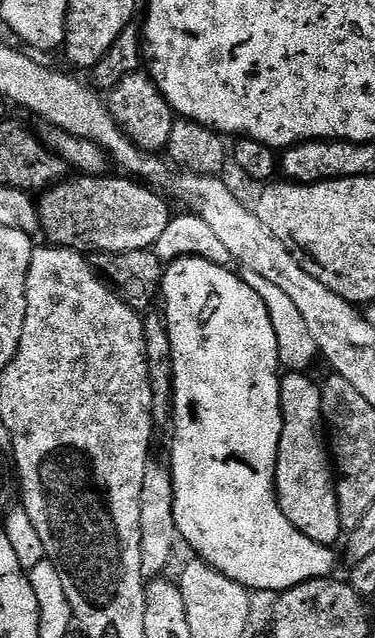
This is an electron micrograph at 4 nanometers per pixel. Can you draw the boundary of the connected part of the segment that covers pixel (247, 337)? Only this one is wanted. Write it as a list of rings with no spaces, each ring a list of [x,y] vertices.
[[[182,257],[176,258],[170,261],[168,265],[164,267],[163,273],[159,278],[159,298],[165,301],[165,315],[163,315],[163,321],[165,323],[165,330],[169,334],[169,343],[171,344],[171,356],[170,360],[173,361],[173,405],[171,407],[171,427],[175,432],[175,436],[178,440],[177,446],[173,450],[173,462],[171,461],[171,473],[173,475],[173,511],[175,512],[175,524],[177,525],[177,532],[182,543],[185,542],[194,550],[192,552],[198,559],[201,559],[208,565],[213,566],[225,577],[229,577],[233,581],[237,581],[241,586],[245,586],[250,592],[256,592],[256,590],[281,590],[277,592],[288,592],[298,586],[303,586],[312,583],[314,580],[325,580],[330,577],[329,574],[337,566],[337,558],[339,562],[339,554],[336,549],[321,546],[315,540],[311,540],[307,536],[303,536],[303,532],[299,532],[299,528],[295,528],[295,524],[291,524],[291,520],[287,520],[287,516],[283,516],[281,511],[281,505],[277,502],[277,486],[274,484],[275,480],[275,468],[277,467],[277,453],[279,452],[279,436],[283,432],[283,416],[281,415],[281,378],[277,370],[282,369],[281,357],[279,356],[279,344],[275,340],[275,328],[271,328],[271,316],[267,316],[267,304],[263,304],[263,300],[259,296],[259,292],[255,292],[255,288],[251,288],[246,284],[240,276],[240,273],[234,272],[228,265],[220,266],[213,262],[209,262],[203,258]]]

